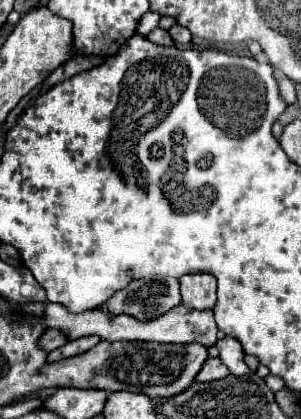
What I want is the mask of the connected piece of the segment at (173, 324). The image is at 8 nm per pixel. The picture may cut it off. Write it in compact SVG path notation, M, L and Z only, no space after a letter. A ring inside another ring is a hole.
M46 303L44 313L40 317L48 329L60 329L70 341L86 335L98 335L104 341L156 341L156 343L200 343L204 347L212 347L216 343L218 327L214 321L212 311L194 311L184 305L178 305L170 309L168 313L140 321L134 319L132 315L110 315L104 307L98 309L88 309L84 313L72 313L60 303Z

